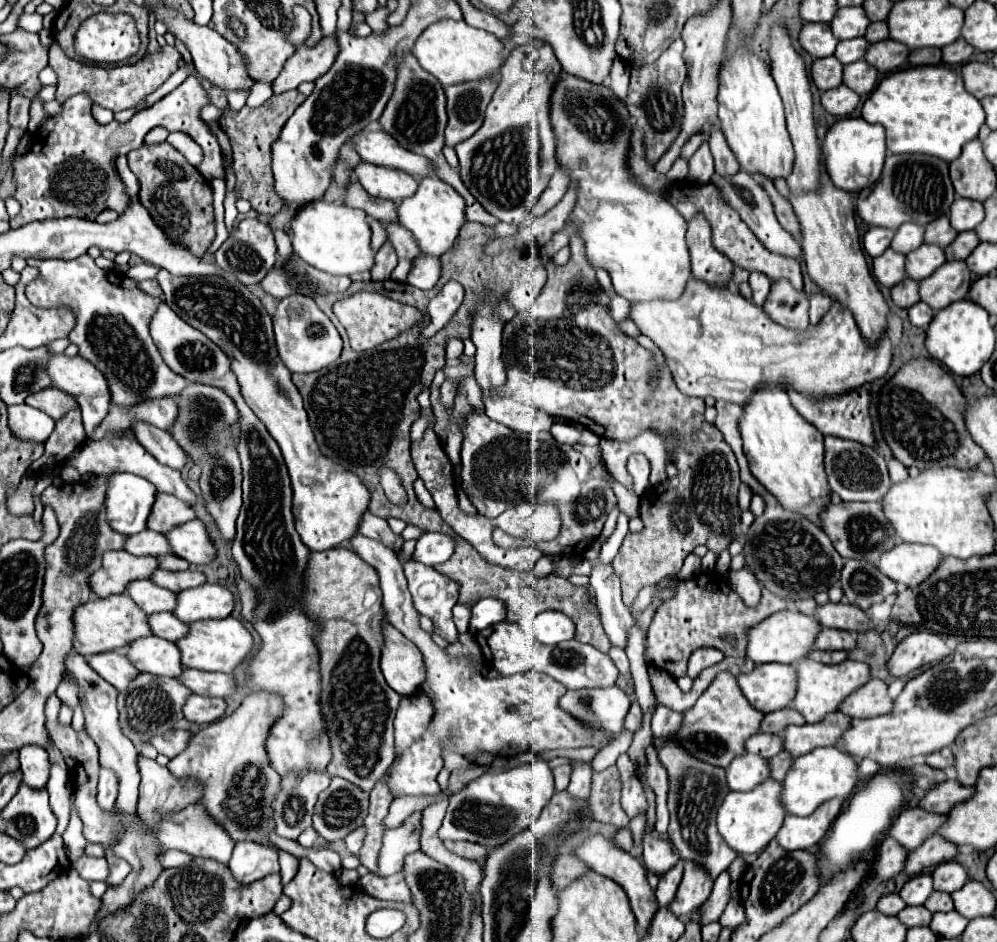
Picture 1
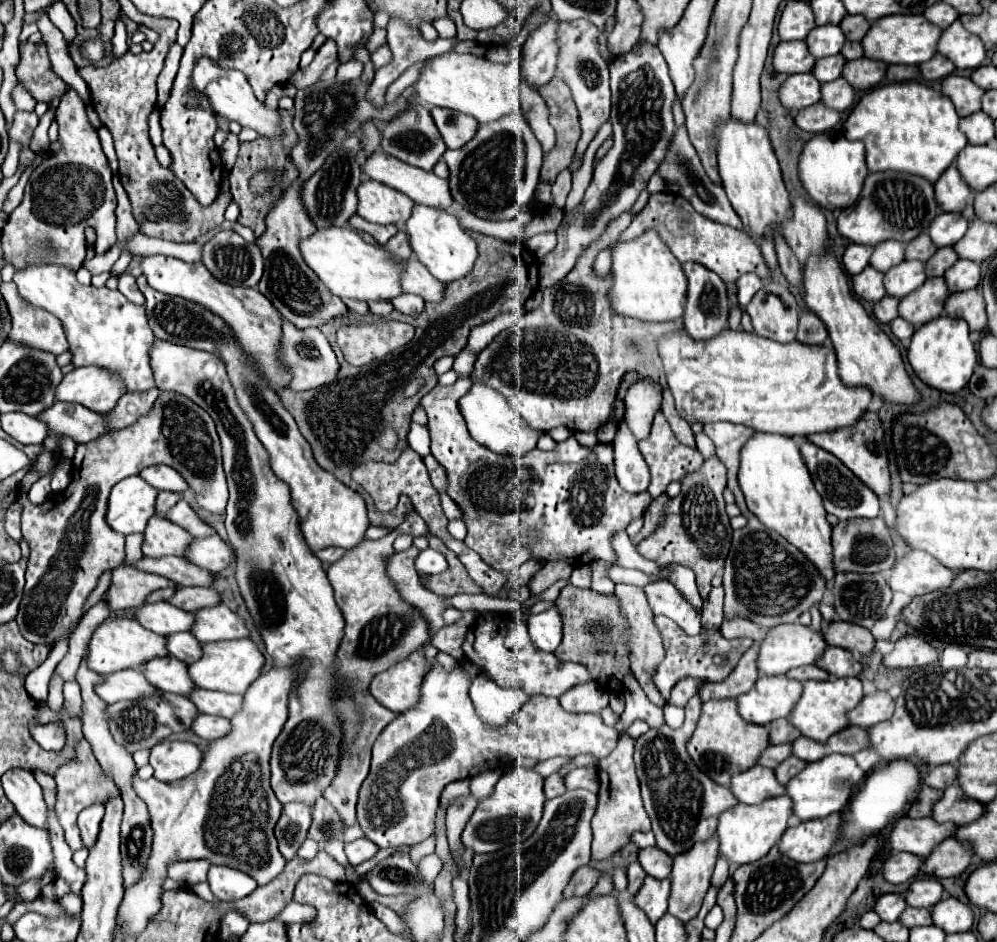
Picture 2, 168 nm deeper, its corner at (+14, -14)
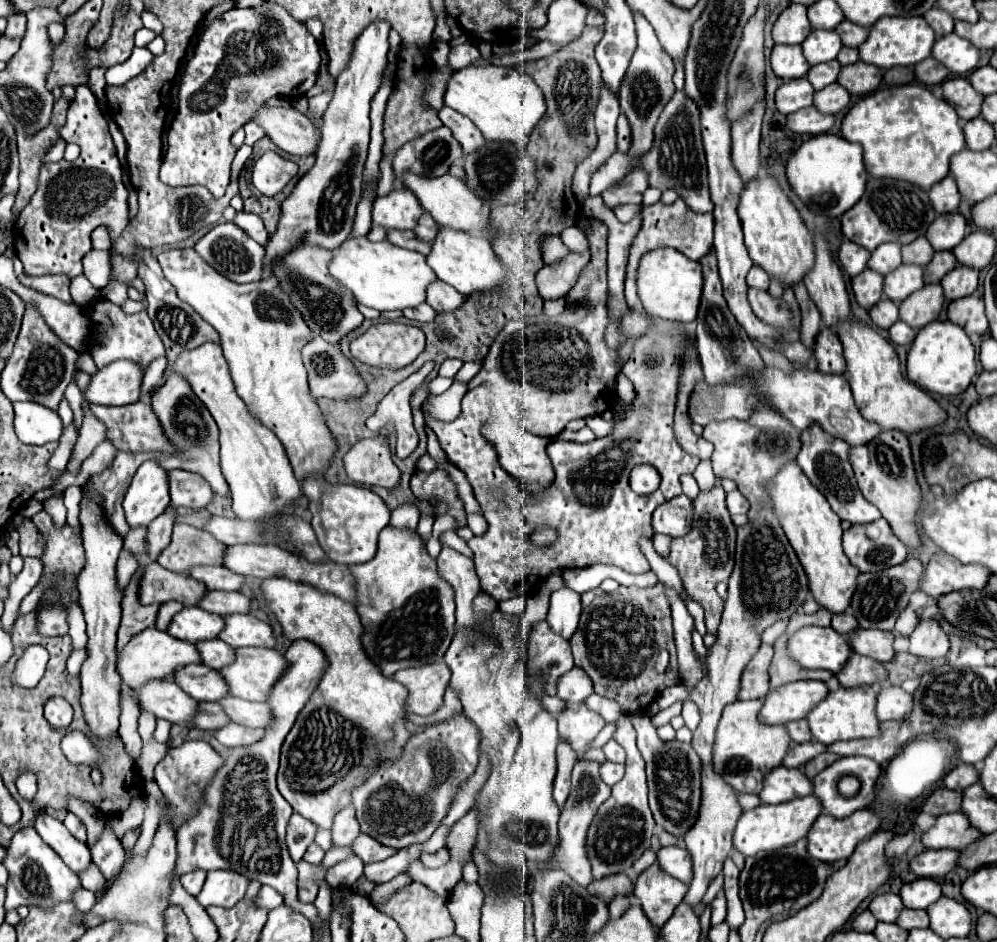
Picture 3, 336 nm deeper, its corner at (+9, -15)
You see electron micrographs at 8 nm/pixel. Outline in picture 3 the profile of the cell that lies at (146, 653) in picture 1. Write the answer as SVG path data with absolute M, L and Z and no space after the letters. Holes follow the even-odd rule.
M190 664L176 670L174 682L198 702L218 702L228 696L228 684L222 674L204 664Z

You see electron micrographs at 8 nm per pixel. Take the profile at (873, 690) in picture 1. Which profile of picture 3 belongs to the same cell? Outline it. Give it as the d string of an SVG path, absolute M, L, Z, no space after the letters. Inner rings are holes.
M888 686L878 694L878 704L876 704L876 714L878 720L902 720L912 712L914 698L900 686Z

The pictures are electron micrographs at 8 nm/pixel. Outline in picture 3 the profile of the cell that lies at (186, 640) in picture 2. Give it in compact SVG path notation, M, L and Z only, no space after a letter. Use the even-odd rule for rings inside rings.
M206 640L206 642L198 642L198 652L202 656L202 662L214 670L222 670L224 666L234 662L234 648L230 648L226 642L222 640Z

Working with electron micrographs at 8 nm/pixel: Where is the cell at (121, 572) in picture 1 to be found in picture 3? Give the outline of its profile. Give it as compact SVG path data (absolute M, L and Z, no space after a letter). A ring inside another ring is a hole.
M150 562L146 566L146 572L142 576L140 584L140 602L152 604L152 602L182 602L184 606L196 606L202 600L202 594L206 592L206 584L190 578L188 574L176 574L166 568L162 568L156 562Z

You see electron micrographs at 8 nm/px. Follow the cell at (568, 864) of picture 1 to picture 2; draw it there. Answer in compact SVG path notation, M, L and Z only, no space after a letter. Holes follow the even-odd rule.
M579 867L573 873L571 881L567 883L567 887L563 891L563 897L565 899L571 899L571 897L587 897L589 891L595 887L597 879L599 879L599 871L595 871L591 867Z

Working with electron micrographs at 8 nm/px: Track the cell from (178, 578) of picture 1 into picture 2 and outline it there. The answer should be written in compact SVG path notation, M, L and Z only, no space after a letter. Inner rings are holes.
M177 587L175 595L167 603L183 609L195 611L201 607L211 607L219 603L219 593L213 587Z

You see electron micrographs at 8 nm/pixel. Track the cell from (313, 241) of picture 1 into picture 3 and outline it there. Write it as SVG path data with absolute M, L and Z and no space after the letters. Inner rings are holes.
M368 238L346 240L330 262L330 274L344 284L358 304L384 310L404 310L414 308L426 300L426 288L436 280L434 270L428 266L426 256L398 248L388 240L370 242Z

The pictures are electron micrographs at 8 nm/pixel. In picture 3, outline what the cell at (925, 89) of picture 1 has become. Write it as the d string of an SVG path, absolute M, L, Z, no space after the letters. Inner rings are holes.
M920 84L882 88L864 96L848 110L840 130L848 142L864 148L870 176L906 180L926 192L948 174L950 156L966 146L956 112Z

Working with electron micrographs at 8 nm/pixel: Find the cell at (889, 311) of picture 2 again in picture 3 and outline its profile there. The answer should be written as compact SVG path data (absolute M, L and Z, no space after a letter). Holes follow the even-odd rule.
M882 298L878 304L874 304L874 308L870 308L870 318L878 328L888 330L898 320L898 306L892 300Z

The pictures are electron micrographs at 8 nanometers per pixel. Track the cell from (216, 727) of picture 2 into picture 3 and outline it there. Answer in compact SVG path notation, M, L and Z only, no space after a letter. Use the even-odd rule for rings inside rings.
M228 724L226 728L216 730L216 740L228 748L236 748L236 746L250 746L254 742L258 742L264 736L264 730L254 730L254 728L246 728L240 724Z

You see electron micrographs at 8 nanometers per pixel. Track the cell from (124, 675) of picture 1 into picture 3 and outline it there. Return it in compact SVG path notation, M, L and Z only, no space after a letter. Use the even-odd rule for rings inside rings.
M152 680L150 684L134 690L138 706L146 708L158 718L166 718L182 728L194 728L198 702L188 696L174 680Z

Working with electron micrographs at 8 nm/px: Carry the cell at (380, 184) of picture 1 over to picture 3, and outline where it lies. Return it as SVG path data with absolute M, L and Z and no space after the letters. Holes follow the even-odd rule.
M392 190L388 196L374 200L372 220L388 230L414 230L422 212L414 192Z

